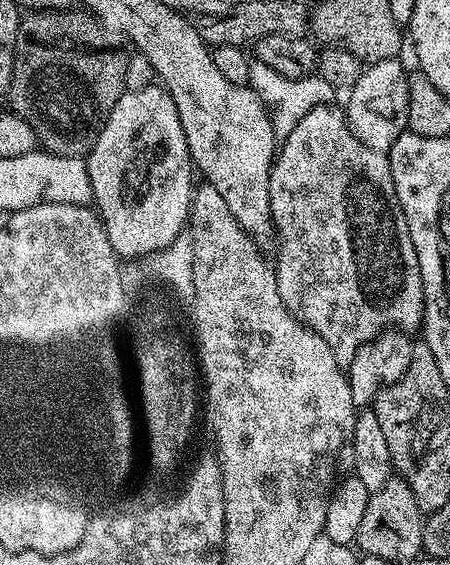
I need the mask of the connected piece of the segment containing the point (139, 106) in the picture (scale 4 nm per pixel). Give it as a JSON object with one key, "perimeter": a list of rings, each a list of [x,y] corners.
{"perimeter":[[[152,84],[143,90],[127,90],[124,92],[117,100],[115,107],[109,112],[107,119],[103,121],[103,127],[99,130],[97,137],[95,137],[95,143],[87,151],[85,159],[87,161],[89,184],[92,185],[94,209],[99,217],[102,218],[103,227],[109,236],[109,244],[114,248],[116,255],[120,259],[140,258],[143,254],[157,252],[159,249],[166,248],[167,245],[184,233],[191,213],[191,192],[193,189],[191,174],[193,175],[193,163],[191,153],[187,147],[187,141],[185,140],[185,128],[181,128],[181,116],[177,116],[177,104],[173,100],[171,93],[168,90],[164,90],[162,85]]]}

